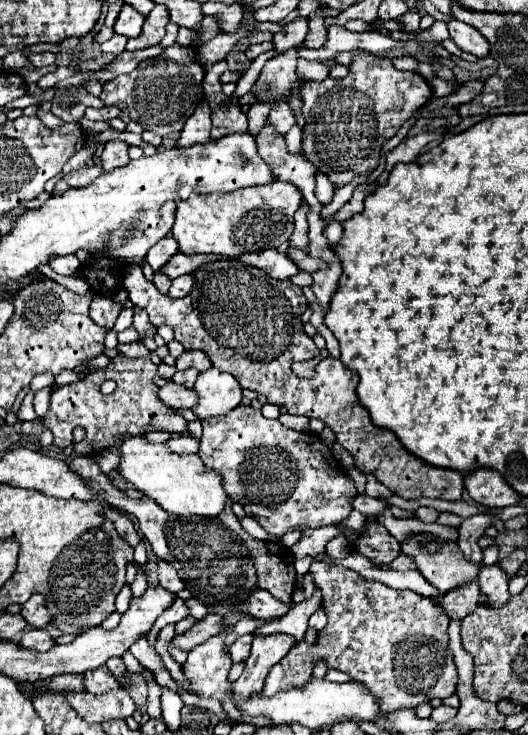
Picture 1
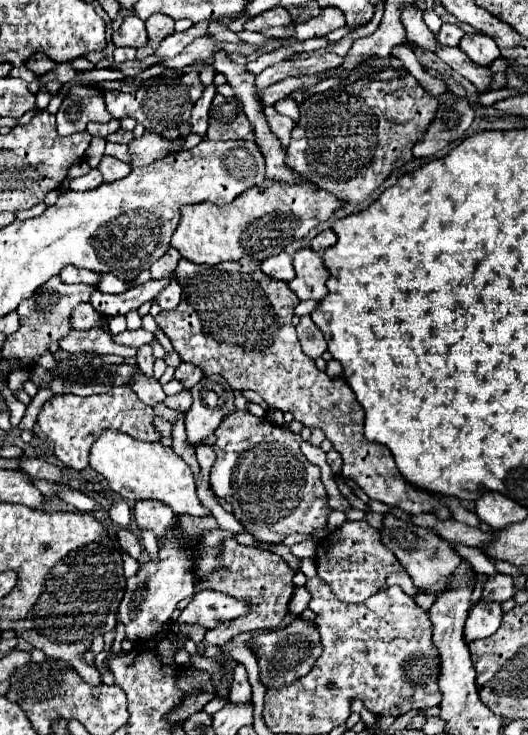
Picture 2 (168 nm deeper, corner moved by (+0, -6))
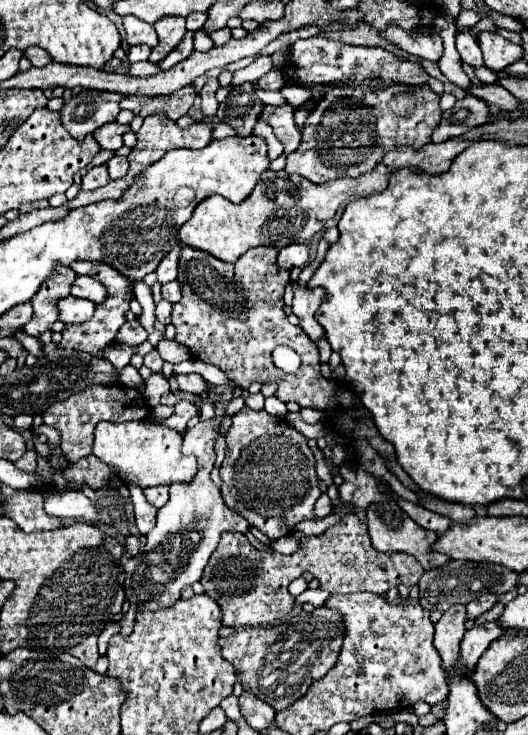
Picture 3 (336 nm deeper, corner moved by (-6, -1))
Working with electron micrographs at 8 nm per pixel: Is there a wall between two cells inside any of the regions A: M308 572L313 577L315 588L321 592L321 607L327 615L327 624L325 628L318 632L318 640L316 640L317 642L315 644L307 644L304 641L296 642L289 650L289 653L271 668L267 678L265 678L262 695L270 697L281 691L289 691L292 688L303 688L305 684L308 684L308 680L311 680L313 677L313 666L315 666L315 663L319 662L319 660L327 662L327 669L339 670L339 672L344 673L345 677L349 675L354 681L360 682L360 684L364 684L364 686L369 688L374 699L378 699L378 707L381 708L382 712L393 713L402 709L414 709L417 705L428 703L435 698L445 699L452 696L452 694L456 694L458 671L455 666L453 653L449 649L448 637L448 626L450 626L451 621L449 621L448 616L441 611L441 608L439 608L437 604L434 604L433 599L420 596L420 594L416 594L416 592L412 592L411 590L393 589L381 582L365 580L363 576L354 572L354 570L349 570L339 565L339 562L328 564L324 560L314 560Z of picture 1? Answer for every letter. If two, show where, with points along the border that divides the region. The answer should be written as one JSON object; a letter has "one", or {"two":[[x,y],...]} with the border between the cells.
{"A":"one"}

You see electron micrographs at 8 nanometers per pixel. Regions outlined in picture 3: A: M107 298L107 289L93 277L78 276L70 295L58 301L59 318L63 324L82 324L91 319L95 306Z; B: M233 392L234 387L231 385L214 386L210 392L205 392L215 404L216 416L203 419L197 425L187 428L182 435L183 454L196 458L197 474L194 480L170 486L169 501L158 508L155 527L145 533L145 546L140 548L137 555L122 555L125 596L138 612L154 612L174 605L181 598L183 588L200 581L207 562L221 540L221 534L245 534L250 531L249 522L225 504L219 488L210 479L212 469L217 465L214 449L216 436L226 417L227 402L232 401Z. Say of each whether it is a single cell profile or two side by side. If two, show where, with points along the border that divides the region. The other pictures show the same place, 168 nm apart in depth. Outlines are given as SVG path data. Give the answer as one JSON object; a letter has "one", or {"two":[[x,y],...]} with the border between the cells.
{"A":{"two":[[70,294],[86,298],[95,305]]},"B":"one"}

